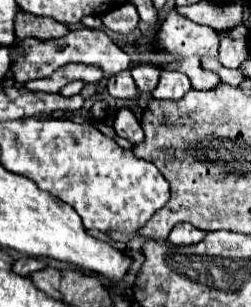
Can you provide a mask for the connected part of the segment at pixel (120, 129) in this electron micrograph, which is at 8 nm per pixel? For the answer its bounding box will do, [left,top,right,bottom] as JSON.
[113,107,143,143]

